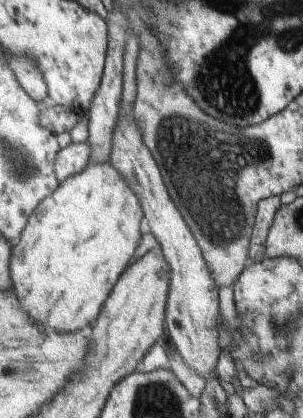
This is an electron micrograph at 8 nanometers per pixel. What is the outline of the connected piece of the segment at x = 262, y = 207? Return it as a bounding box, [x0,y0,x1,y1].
[251,196,282,259]

